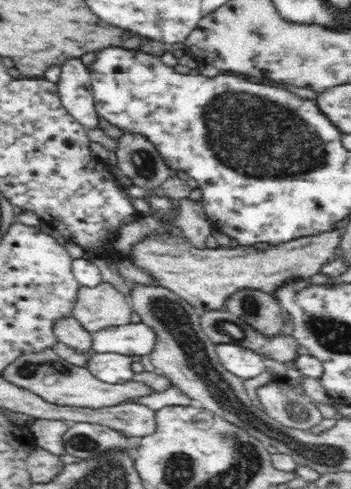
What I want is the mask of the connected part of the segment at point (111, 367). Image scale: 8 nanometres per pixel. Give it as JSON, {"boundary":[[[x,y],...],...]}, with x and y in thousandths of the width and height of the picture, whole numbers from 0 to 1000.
{"boundary":[[[268,722],[245,751],[274,775],[311,785],[348,785],[382,767],[376,732],[333,722]]]}

